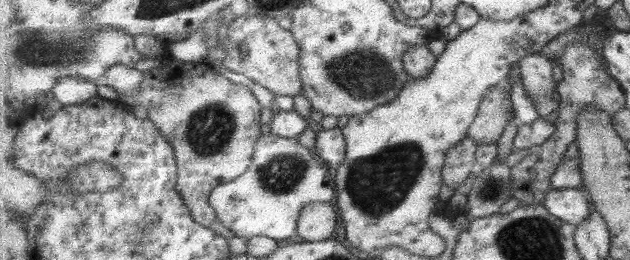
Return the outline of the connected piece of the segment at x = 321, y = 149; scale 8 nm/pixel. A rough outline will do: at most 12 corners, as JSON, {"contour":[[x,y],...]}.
{"contour":[[342,128],[321,129],[314,150],[327,168],[346,160]]}

